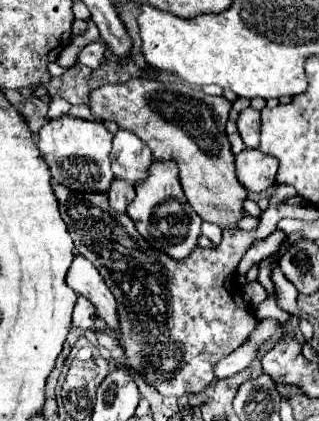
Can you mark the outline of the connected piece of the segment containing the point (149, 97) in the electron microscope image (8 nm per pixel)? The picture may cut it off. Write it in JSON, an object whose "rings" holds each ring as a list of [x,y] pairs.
{"rings":[[[134,77],[122,85],[102,85],[90,93],[92,115],[100,121],[116,121],[118,127],[136,133],[150,149],[156,161],[176,161],[180,169],[180,185],[188,197],[192,209],[204,219],[220,227],[234,227],[234,223],[244,217],[242,201],[246,199],[246,189],[236,181],[234,173],[234,153],[226,137],[226,119],[232,103],[224,97],[210,97],[200,87],[176,81],[160,81],[152,77]]]}

